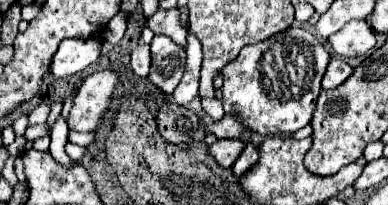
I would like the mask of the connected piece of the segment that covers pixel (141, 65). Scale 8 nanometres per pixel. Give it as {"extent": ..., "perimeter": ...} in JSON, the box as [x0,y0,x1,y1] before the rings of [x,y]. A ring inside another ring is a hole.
{"extent":[132,45,150,77],"perimeter":[[[138,45],[134,51],[132,51],[132,71],[138,75],[138,77],[146,77],[148,71],[150,71],[150,45]]]}

